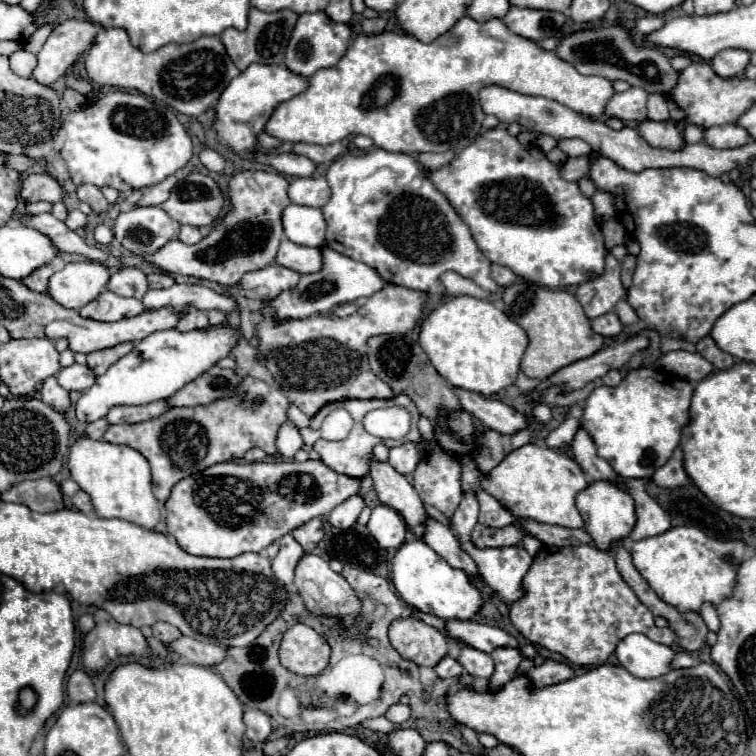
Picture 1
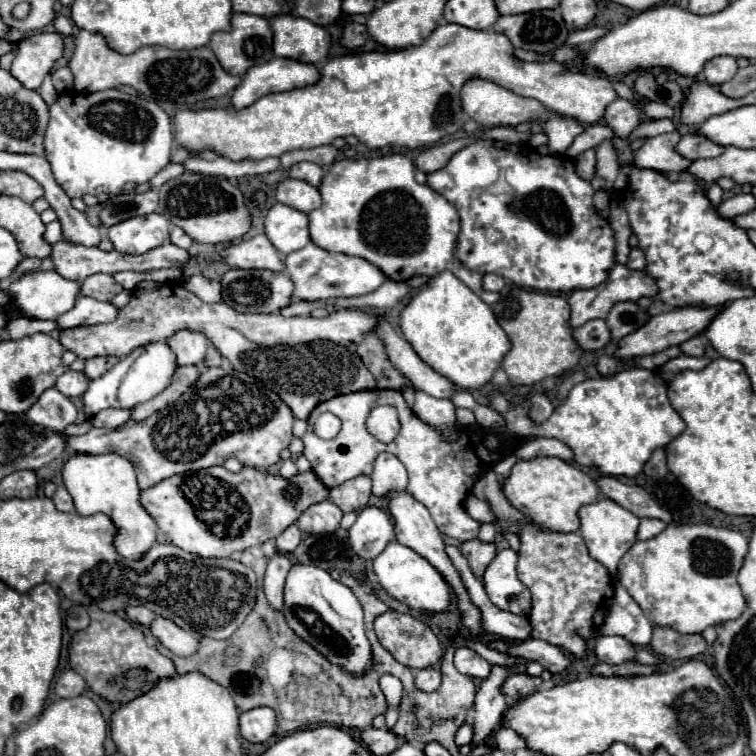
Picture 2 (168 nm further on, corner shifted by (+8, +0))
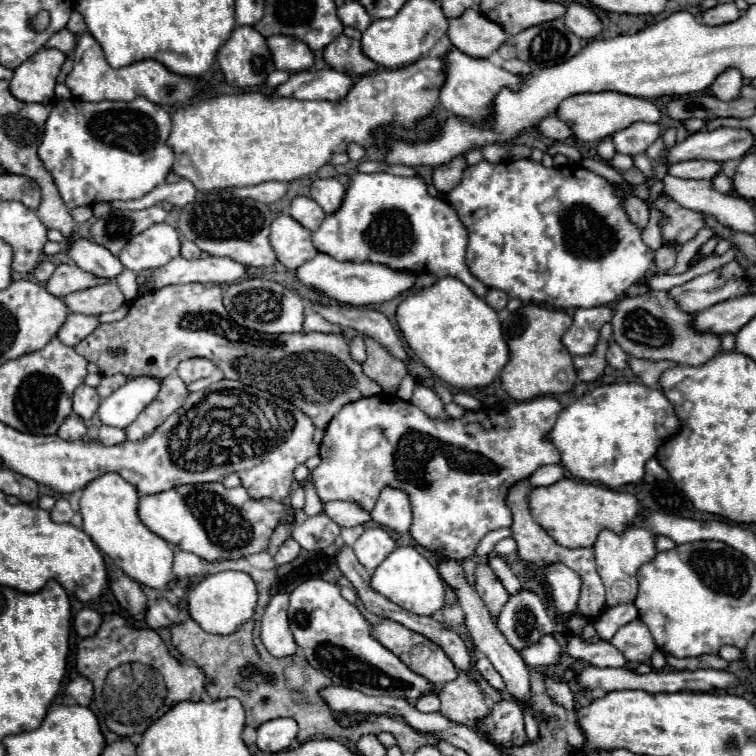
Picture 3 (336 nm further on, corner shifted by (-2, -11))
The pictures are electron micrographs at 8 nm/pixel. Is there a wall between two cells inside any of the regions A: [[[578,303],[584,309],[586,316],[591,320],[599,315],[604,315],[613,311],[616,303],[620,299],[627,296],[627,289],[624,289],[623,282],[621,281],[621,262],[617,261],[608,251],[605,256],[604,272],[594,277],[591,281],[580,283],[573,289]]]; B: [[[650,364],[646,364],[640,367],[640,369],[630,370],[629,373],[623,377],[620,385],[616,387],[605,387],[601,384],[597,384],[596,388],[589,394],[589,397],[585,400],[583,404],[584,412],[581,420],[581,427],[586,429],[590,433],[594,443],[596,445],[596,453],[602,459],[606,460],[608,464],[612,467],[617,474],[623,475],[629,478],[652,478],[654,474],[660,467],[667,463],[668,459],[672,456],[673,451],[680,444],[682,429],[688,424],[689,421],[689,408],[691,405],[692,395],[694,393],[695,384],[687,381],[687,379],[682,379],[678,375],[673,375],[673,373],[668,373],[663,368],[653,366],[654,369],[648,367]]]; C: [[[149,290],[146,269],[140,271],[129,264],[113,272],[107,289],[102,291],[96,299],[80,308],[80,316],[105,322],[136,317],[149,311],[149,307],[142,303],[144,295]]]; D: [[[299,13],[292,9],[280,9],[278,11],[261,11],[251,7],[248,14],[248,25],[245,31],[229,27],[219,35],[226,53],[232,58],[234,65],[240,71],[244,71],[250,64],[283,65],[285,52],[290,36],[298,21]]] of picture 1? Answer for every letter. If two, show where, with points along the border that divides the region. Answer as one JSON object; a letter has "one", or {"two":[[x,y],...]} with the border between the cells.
{"A":"one","B":"one","C":{"two":[[107,288],[121,296],[133,296],[141,300]]},"D":"one"}

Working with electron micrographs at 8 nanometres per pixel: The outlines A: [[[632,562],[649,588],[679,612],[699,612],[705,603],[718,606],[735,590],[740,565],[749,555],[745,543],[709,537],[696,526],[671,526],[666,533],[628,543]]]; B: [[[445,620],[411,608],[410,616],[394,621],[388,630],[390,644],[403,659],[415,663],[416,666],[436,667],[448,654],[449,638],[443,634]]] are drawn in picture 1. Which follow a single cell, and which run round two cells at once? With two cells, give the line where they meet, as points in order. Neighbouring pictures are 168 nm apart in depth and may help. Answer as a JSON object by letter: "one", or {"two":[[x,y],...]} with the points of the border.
{"A":"one","B":{"two":[[409,617],[415,617],[438,628],[442,632]]}}

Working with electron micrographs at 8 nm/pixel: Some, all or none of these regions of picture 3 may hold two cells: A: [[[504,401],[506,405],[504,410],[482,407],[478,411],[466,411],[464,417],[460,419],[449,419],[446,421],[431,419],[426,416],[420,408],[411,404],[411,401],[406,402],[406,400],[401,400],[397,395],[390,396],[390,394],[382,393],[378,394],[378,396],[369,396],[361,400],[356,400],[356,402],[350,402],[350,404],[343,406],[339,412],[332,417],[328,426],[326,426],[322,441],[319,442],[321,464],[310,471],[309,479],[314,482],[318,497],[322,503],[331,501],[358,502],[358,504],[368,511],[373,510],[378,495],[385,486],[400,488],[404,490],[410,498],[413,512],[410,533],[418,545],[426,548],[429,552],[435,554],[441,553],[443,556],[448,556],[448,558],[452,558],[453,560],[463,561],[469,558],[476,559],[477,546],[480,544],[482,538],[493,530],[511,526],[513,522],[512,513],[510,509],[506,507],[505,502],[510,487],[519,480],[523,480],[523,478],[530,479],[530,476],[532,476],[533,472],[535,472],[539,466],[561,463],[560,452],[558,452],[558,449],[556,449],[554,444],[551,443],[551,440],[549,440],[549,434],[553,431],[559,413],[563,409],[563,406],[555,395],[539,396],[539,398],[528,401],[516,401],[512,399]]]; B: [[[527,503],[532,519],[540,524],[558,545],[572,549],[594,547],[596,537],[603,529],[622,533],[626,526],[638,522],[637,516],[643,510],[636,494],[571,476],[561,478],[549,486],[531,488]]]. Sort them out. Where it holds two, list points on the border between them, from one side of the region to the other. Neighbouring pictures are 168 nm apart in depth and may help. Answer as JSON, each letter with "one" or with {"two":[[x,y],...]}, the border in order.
{"A":"one","B":"one"}

